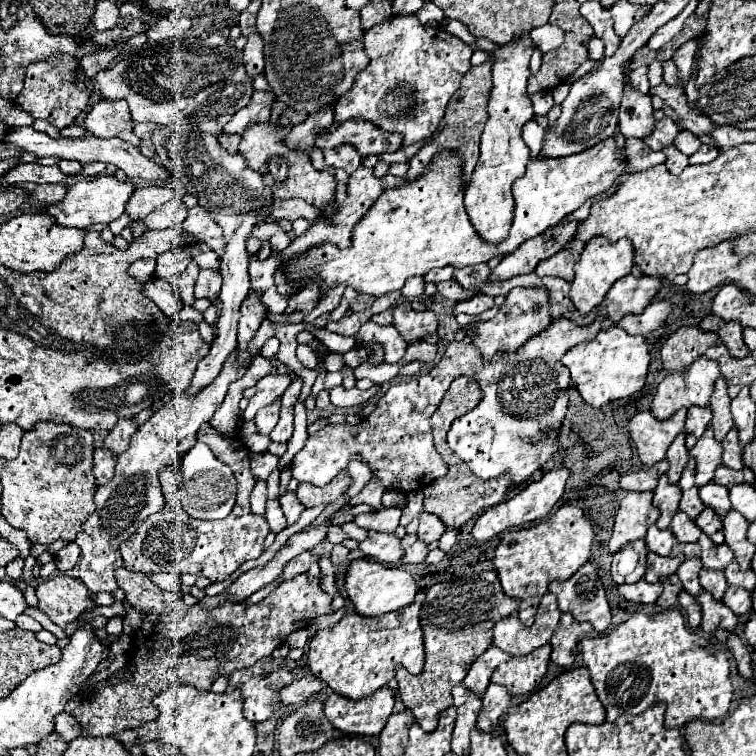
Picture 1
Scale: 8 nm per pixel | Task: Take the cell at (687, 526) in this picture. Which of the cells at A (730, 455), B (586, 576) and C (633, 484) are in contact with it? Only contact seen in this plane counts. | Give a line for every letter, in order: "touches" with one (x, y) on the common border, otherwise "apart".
A: apart
B: apart
C: apart

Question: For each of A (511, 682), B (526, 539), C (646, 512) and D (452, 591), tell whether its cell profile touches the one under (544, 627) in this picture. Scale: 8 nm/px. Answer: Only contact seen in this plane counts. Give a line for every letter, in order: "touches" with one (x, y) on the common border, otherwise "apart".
A: touches (532, 651)
B: touches (535, 613)
C: apart
D: touches (497, 622)

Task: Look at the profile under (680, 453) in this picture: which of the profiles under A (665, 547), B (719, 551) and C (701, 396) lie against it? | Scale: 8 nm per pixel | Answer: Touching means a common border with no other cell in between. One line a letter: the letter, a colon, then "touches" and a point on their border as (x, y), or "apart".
A: apart
B: apart
C: apart

